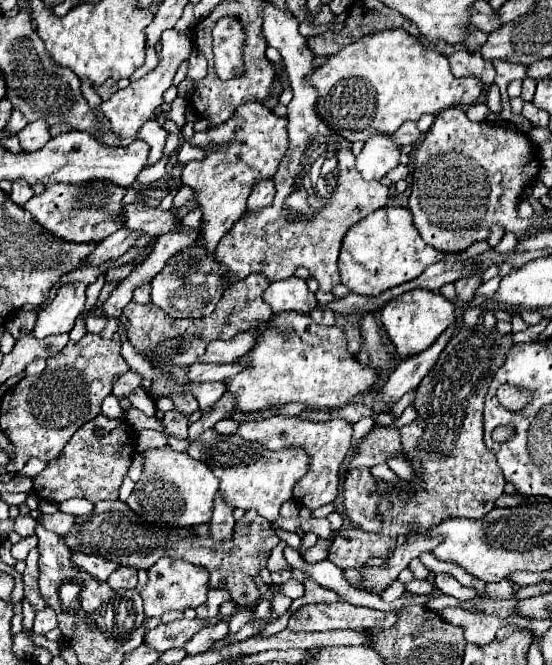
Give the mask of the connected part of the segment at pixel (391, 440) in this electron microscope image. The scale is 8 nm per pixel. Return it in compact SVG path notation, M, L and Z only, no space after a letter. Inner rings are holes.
M374 426L368 434L368 440L360 442L349 469L372 467L386 462L392 454L403 454L399 429L387 426Z

